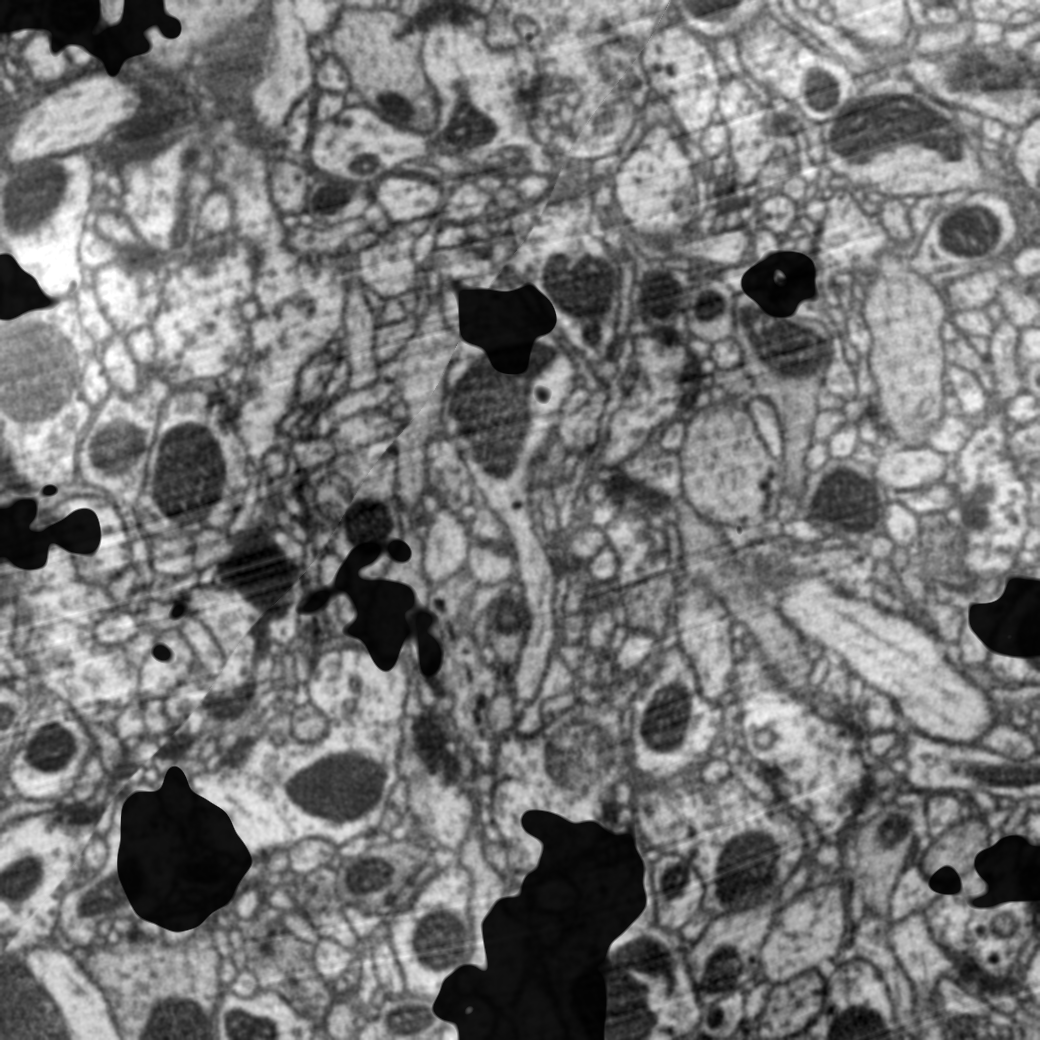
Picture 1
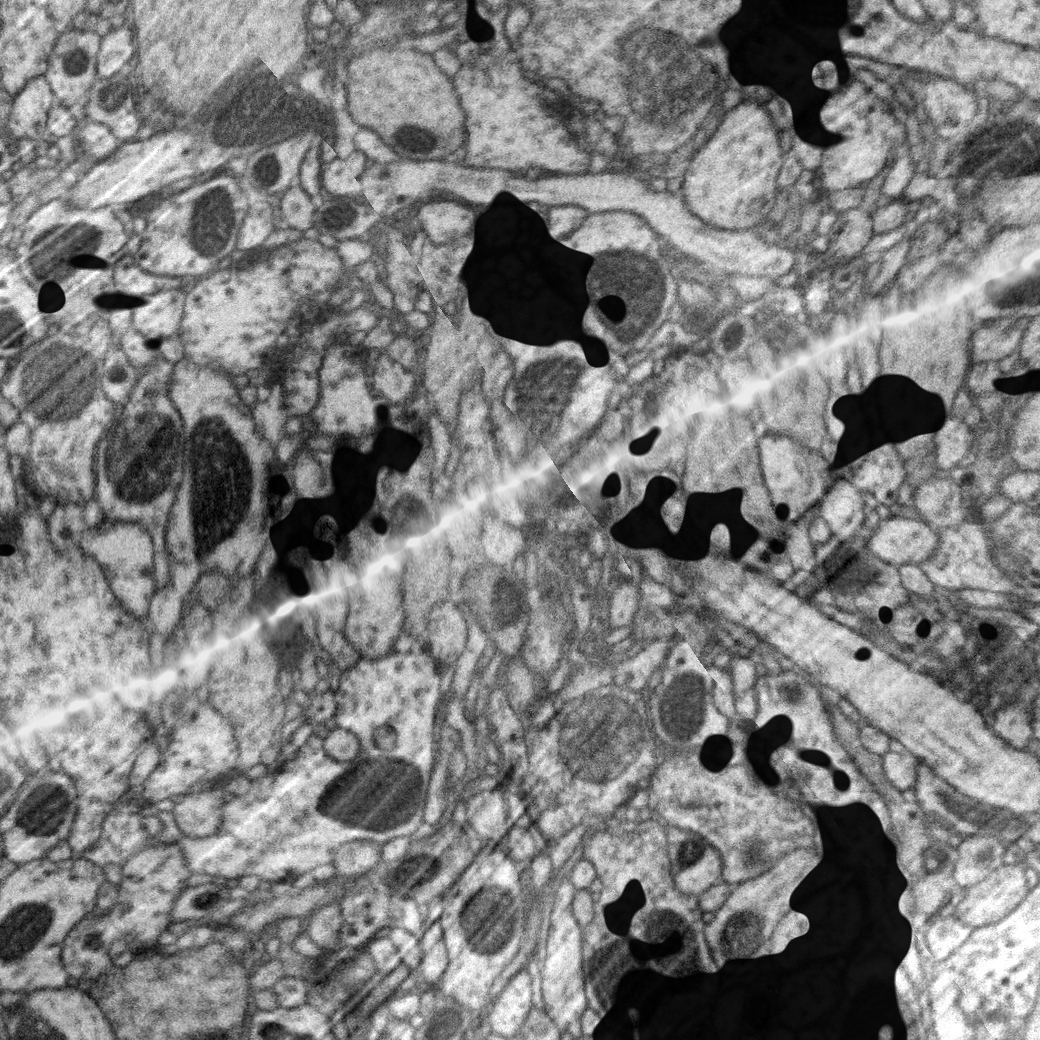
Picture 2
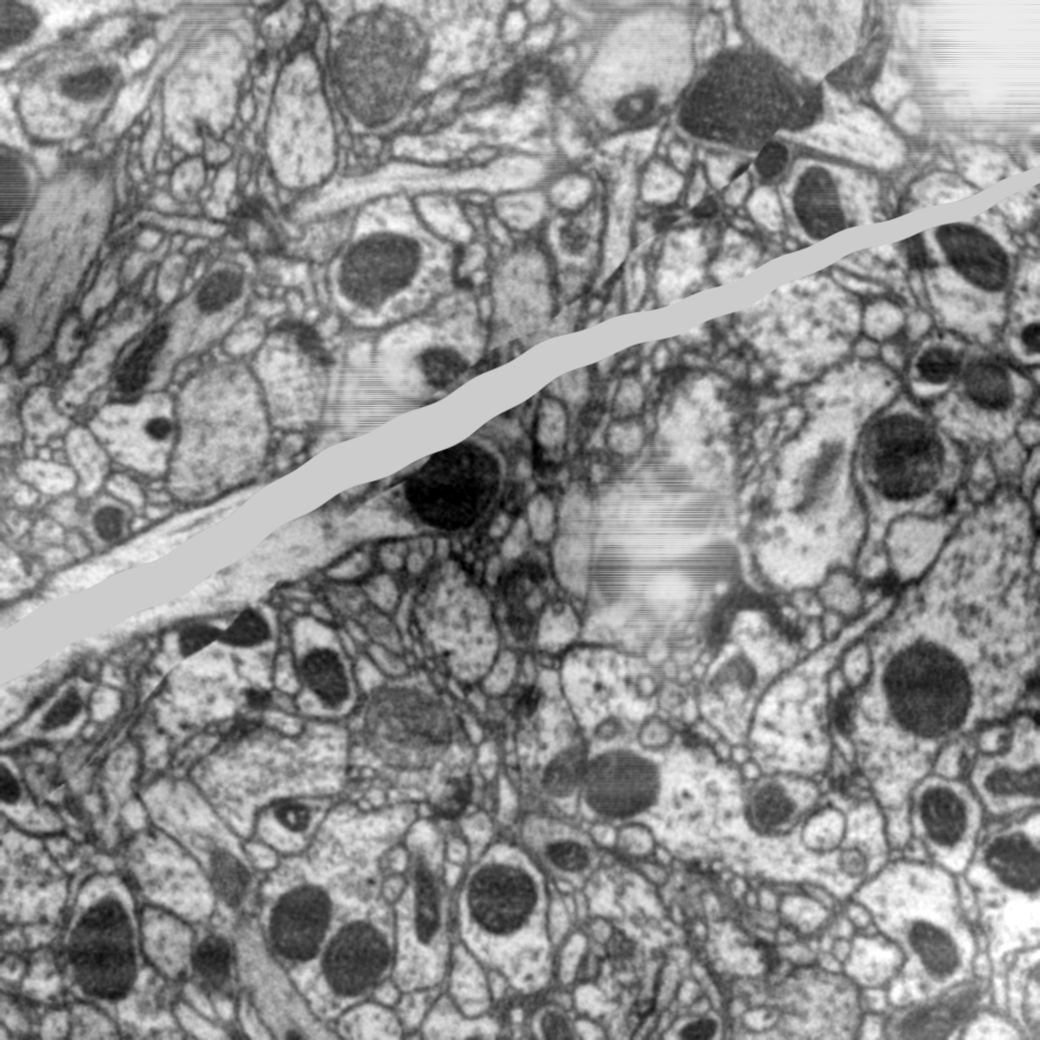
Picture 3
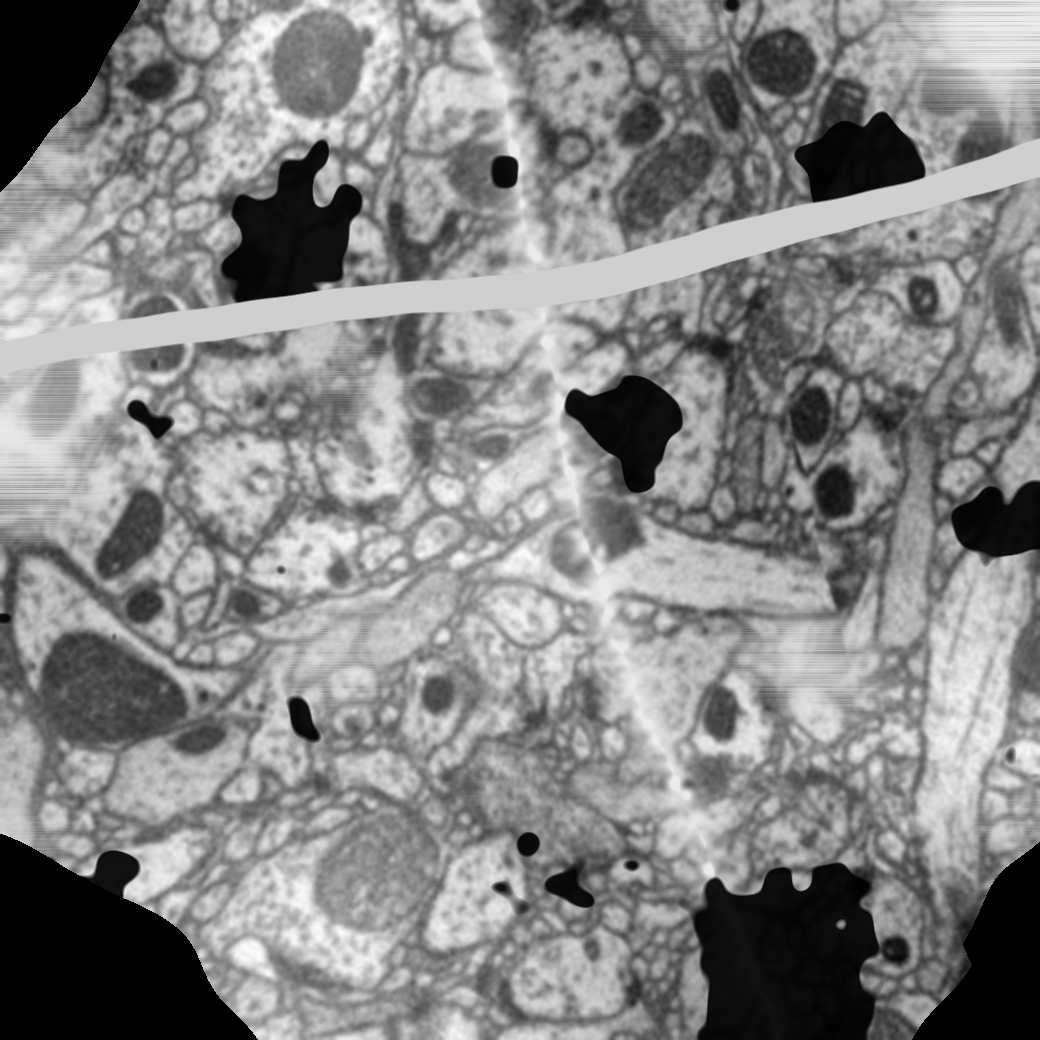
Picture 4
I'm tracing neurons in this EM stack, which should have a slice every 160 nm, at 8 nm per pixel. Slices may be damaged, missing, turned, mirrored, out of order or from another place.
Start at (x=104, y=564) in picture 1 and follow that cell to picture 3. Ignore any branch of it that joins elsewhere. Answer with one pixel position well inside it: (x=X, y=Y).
(x=915, y=545)

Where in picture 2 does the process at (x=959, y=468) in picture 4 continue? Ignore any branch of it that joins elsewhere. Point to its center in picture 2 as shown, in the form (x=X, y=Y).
(x=899, y=768)

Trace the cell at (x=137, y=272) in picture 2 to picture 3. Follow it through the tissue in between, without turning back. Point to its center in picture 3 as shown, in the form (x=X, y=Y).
(x=850, y=283)

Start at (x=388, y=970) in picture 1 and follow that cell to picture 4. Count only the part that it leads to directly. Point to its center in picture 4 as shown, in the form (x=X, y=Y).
(x=748, y=13)

